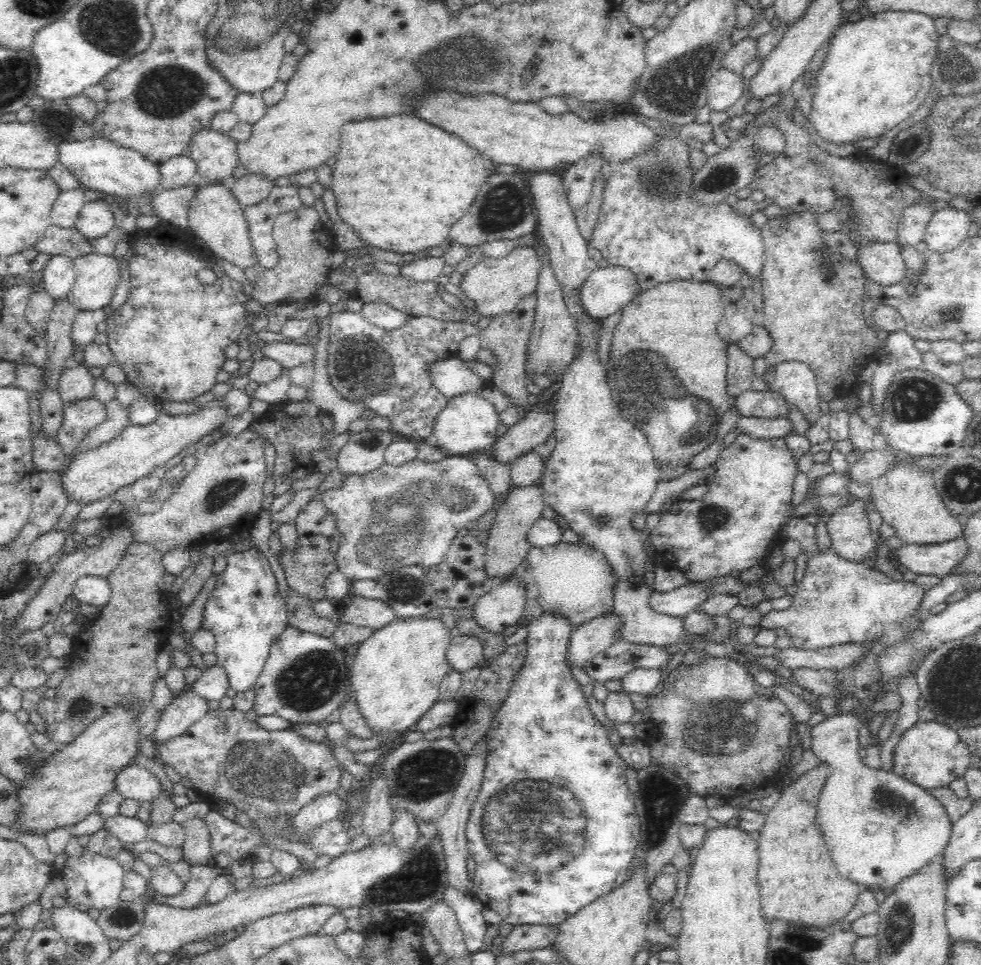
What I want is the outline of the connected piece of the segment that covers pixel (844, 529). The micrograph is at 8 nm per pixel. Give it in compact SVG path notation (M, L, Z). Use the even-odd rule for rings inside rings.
M851 494L847 506L830 513L827 522L831 547L838 556L852 562L865 563L868 554L876 548L864 500Z

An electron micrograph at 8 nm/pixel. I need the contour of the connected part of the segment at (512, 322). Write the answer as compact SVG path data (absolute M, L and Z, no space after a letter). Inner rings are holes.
M532 292L525 296L520 302L516 303L514 310L502 315L496 315L484 329L478 332L480 347L490 350L495 356L494 379L492 384L498 387L506 397L514 401L514 407L525 409L532 401L531 396L526 390L528 384L526 378L526 352L529 336L533 330L535 321L535 306L537 294Z

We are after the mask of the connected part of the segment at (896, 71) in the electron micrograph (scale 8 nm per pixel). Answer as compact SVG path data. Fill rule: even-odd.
M913 10L872 13L858 22L843 21L830 39L827 56L812 90L809 122L823 142L848 144L862 138L876 138L898 126L918 110L931 90L931 64L936 58L939 35L934 18Z

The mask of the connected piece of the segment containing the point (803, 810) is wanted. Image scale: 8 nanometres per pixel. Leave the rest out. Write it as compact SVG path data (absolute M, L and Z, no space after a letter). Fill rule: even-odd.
M820 763L806 774L802 774L790 784L779 789L775 805L766 811L766 822L760 833L755 836L757 842L758 885L762 904L762 915L767 923L772 920L784 920L791 924L806 925L806 927L824 928L828 925L840 922L856 906L858 895L863 887L843 878L834 865L826 842L822 840L822 832L816 824L816 812L818 812L818 798L822 792L822 786L830 774L830 767L826 763Z

